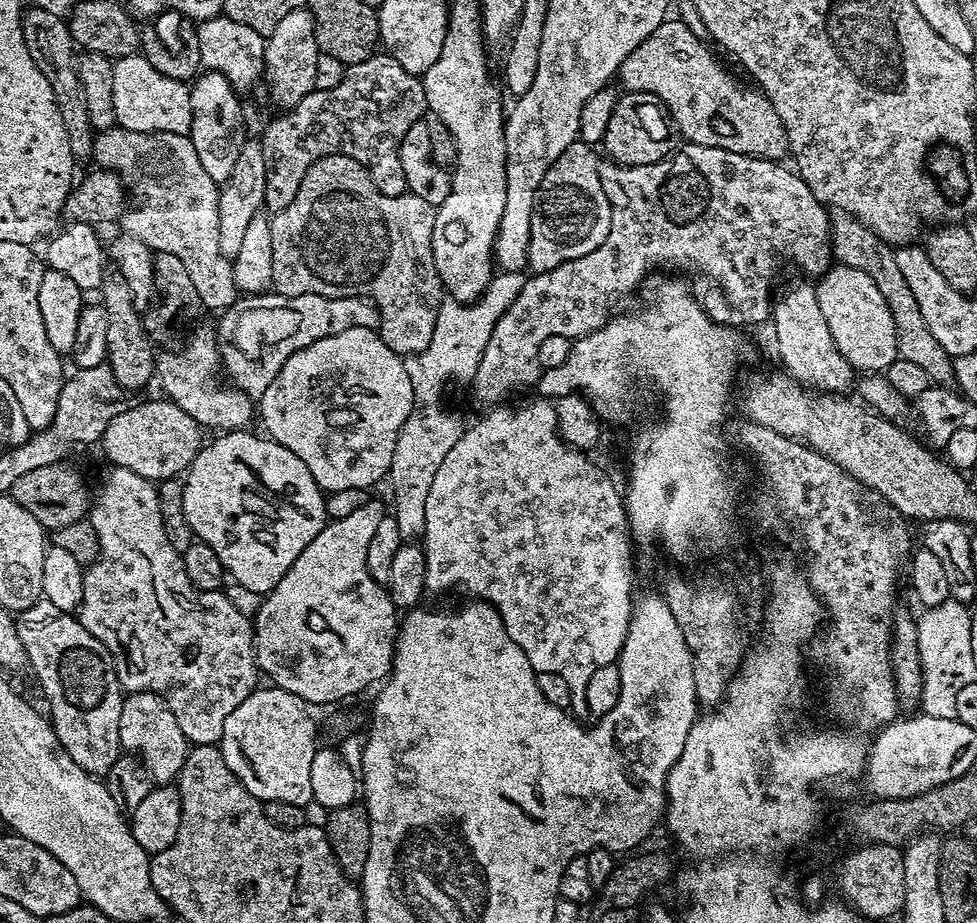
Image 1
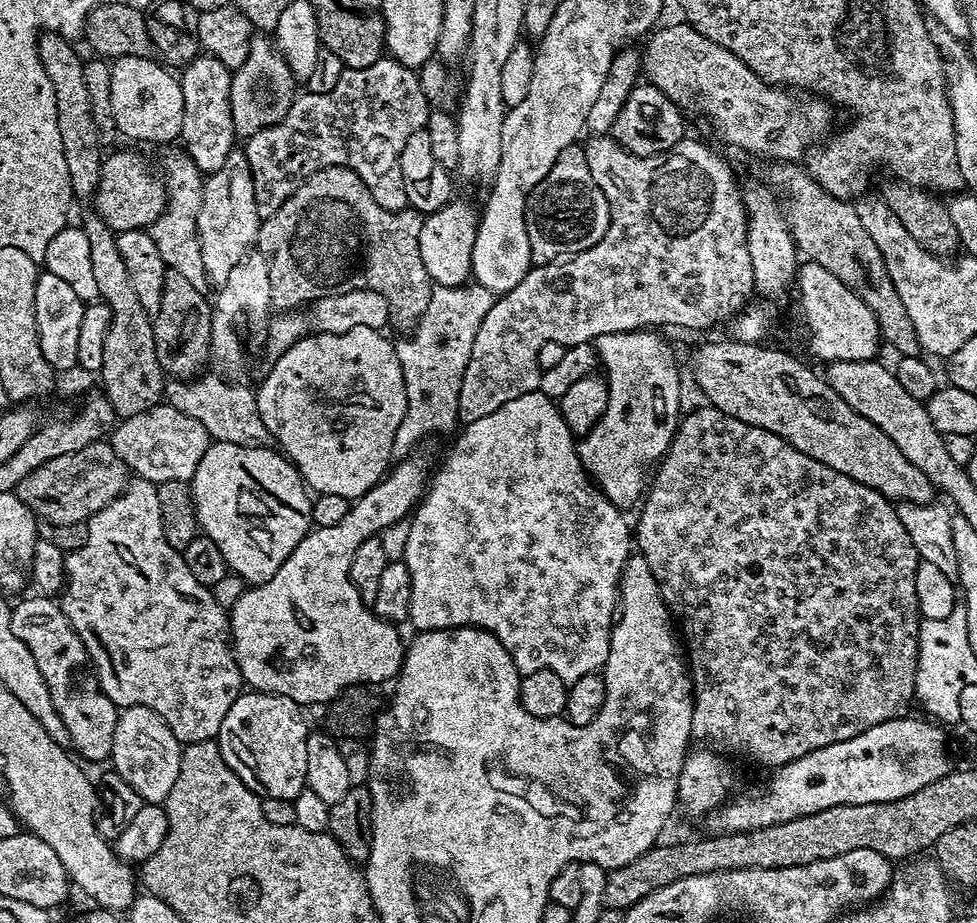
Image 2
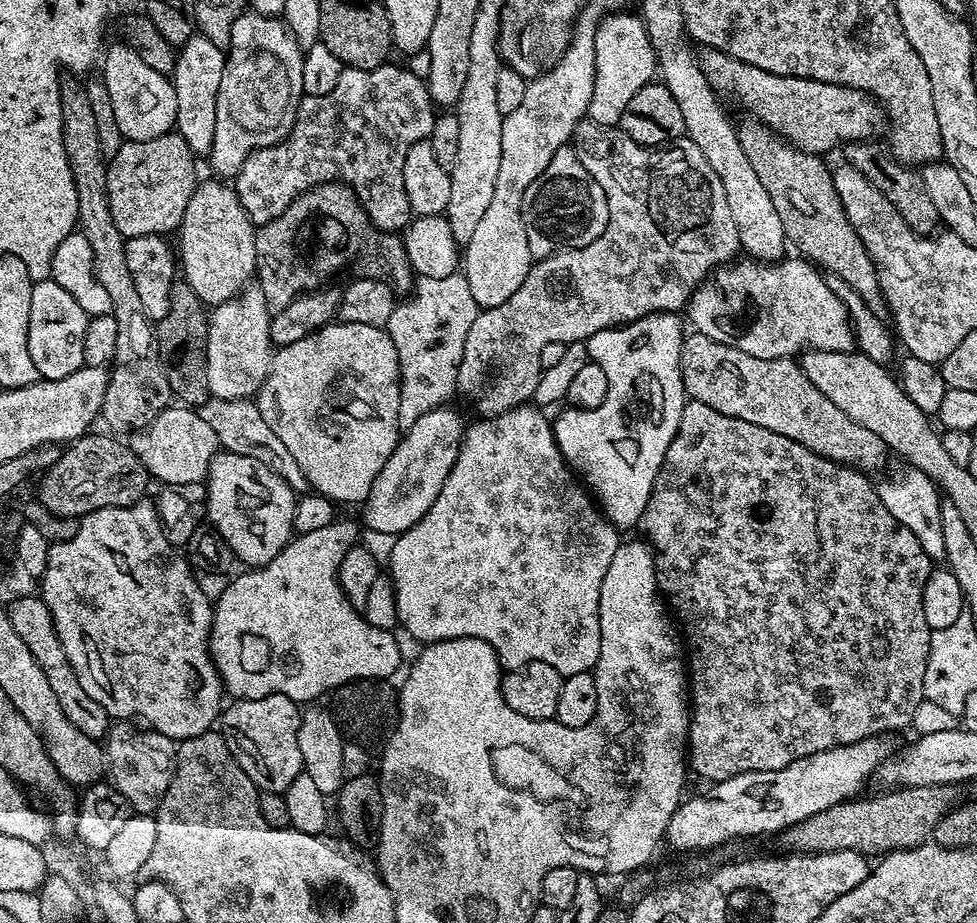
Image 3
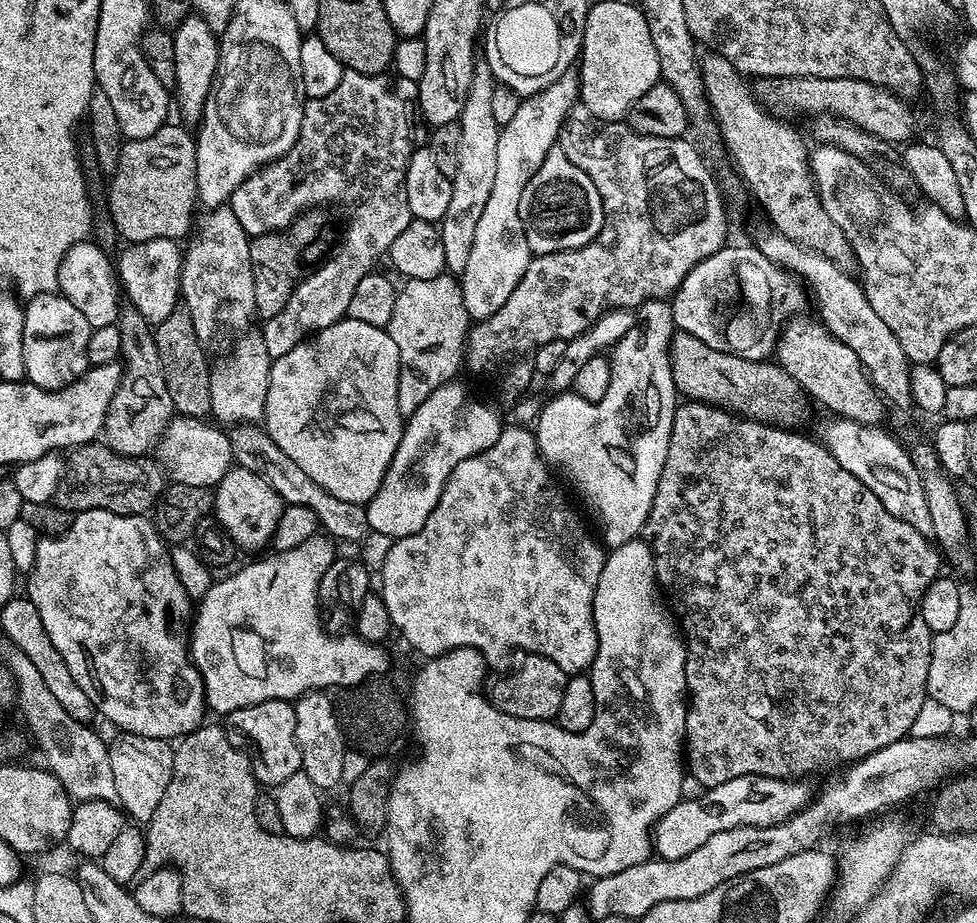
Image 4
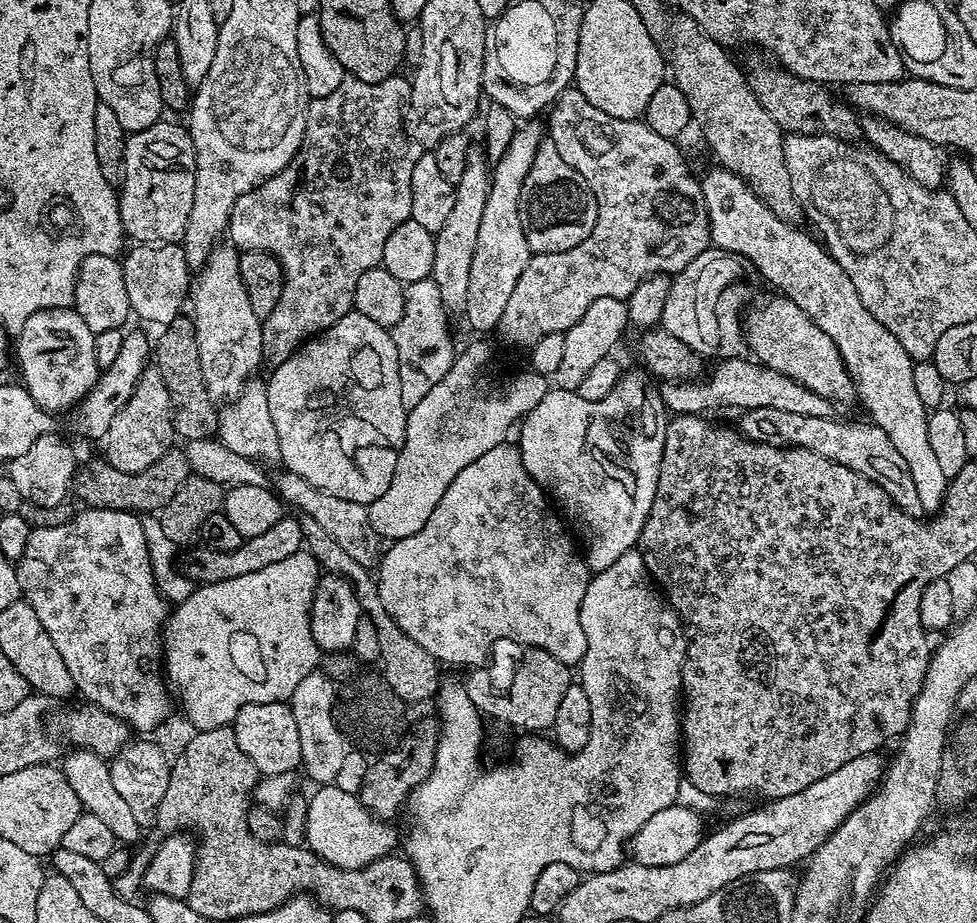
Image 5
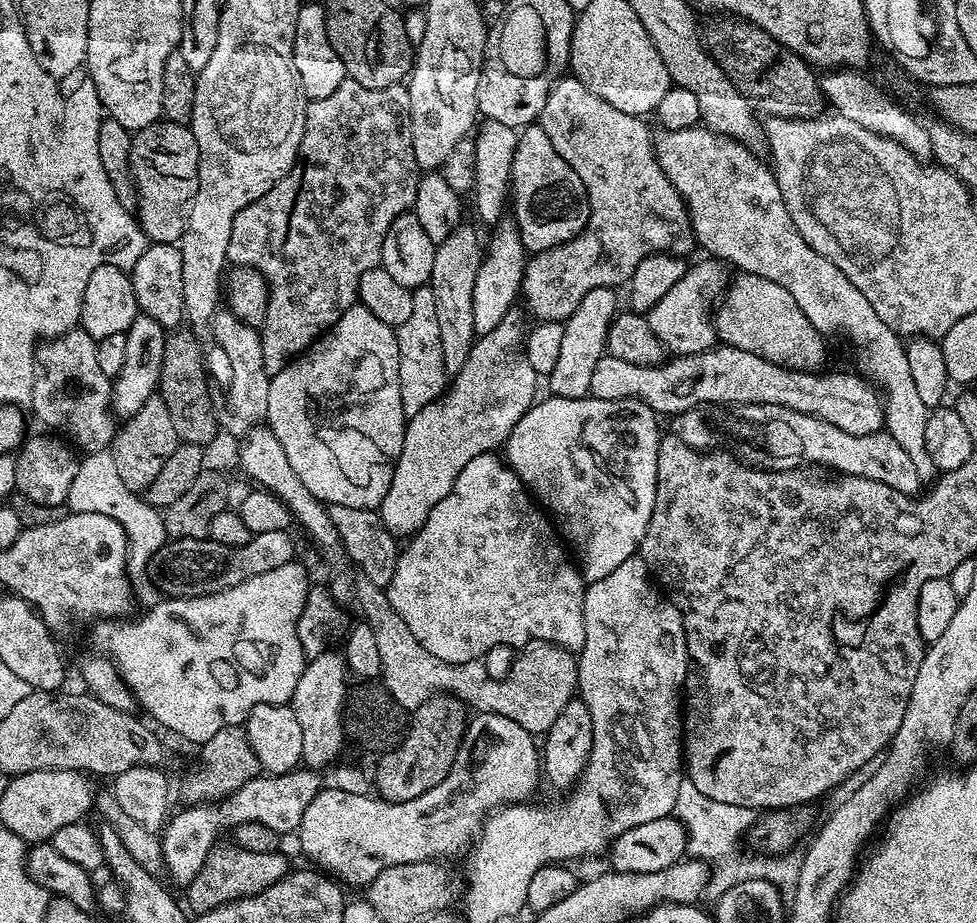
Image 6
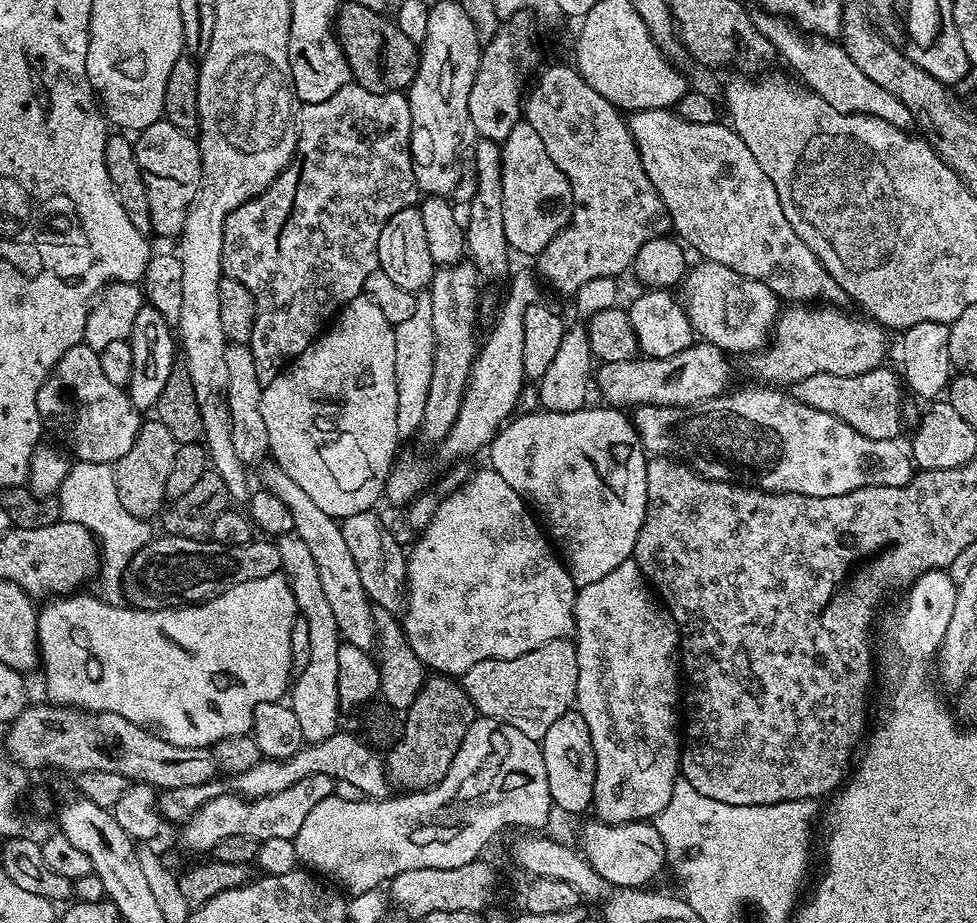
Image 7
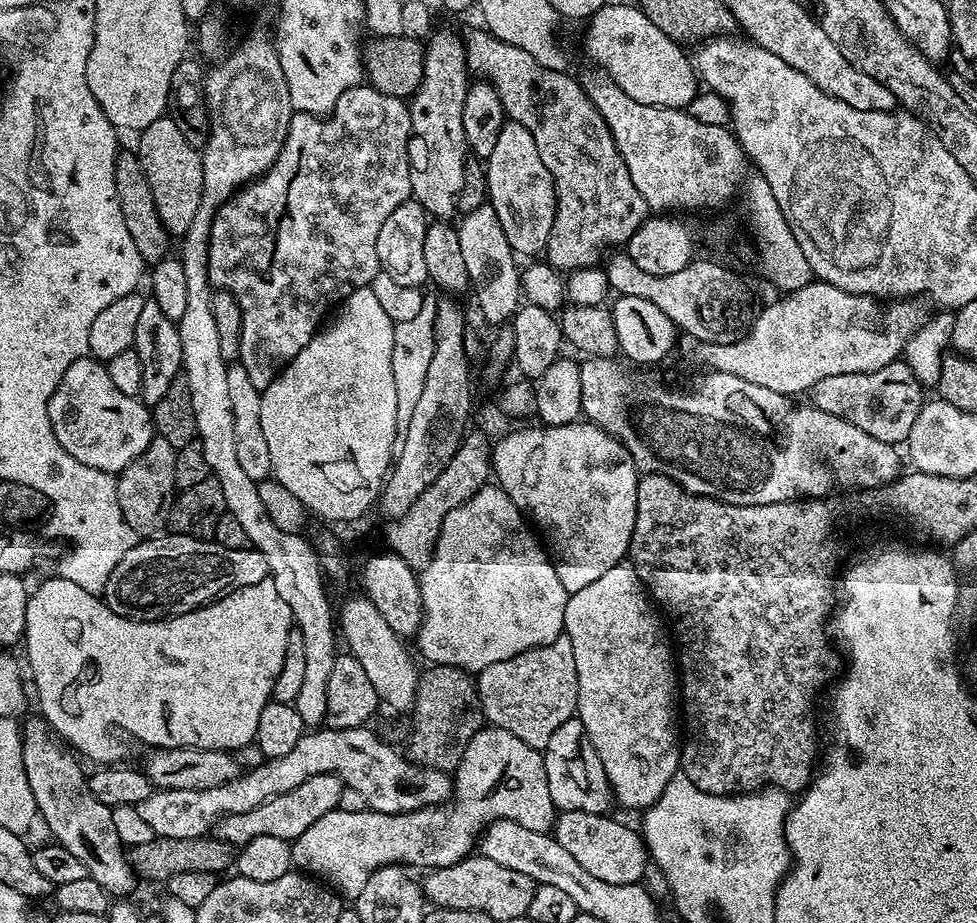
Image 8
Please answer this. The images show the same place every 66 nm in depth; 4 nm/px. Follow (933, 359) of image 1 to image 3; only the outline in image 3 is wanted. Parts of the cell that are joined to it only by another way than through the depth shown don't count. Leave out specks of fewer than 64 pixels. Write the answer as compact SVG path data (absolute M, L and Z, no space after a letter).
M747 123L740 124L738 128L742 150L746 152L782 220L787 243L792 248L796 247L803 259L812 261L829 277L845 280L874 315L887 317L888 305L880 292L876 267L866 246L862 246L862 238L858 238L854 226L850 226L844 208L836 197L830 168L820 161L823 159L817 153L798 150L765 124Z

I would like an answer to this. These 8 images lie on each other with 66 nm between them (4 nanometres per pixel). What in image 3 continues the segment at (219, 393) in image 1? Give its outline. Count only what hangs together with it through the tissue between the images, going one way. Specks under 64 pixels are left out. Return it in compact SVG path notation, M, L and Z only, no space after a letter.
M209 398L199 405L199 414L206 420L207 425L214 430L220 439L220 448L225 452L246 454L246 458L258 458L270 470L274 470L298 494L309 491L308 479L302 474L298 462L294 462L294 454L286 450L286 445L280 441L278 434L266 426L266 421L258 410L255 399L247 400L218 400Z

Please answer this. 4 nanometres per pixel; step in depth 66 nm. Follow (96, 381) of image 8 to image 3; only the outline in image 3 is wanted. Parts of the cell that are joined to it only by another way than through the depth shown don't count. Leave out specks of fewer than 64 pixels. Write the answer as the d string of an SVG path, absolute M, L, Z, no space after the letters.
M49 278L33 283L30 294L28 345L30 358L34 358L34 366L43 379L66 378L79 368L85 367L82 345L86 339L89 319L82 306L78 306L72 295L67 290L62 290L62 286L58 286L58 282Z

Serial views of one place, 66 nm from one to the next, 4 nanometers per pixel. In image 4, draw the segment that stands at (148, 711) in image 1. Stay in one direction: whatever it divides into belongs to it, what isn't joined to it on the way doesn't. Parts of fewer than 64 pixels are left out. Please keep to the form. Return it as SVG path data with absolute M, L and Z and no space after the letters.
M129 732L117 737L116 741L108 744L116 800L128 816L129 814L133 816L133 821L147 822L152 819L154 810L158 810L158 802L162 802L162 794L166 794L166 786L170 786L173 749L165 741L142 738L138 734Z

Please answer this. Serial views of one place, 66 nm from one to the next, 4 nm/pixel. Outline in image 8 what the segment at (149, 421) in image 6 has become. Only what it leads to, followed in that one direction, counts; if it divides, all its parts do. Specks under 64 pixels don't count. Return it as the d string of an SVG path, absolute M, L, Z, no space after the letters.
M153 435L150 446L146 446L146 450L116 476L116 497L122 518L126 518L137 537L151 538L167 525L172 504L178 495L174 478L177 451L170 442L166 442L166 438Z

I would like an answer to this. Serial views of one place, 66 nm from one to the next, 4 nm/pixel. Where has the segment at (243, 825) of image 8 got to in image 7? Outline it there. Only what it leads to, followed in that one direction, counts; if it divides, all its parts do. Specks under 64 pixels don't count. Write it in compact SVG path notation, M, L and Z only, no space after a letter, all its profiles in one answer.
M314 774L302 778L300 782L294 782L290 790L282 790L278 794L269 796L258 796L255 798L245 798L239 794L225 794L214 798L210 802L203 804L198 811L188 820L184 821L180 832L180 844L188 852L208 852L211 853L216 849L223 840L231 836L249 836L250 839L257 842L272 840L274 838L284 838L293 840L298 834L298 829L302 827L302 822L309 816L310 810L322 802L322 798L333 795L334 781L331 776Z

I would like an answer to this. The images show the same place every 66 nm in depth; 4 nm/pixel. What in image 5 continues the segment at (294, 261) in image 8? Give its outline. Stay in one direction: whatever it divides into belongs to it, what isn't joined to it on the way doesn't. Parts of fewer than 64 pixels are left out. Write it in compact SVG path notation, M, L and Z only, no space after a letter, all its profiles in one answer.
M404 74L391 76L382 82L362 82L345 78L338 86L338 90L307 101L304 137L291 162L281 172L274 174L254 190L242 194L242 198L238 198L238 202L234 202L226 229L227 239L232 247L240 252L269 252L280 264L280 269L284 271L284 285L282 294L278 298L278 306L274 306L274 310L270 310L270 314L263 317L262 320L262 354L265 365L275 366L286 362L286 358L290 358L305 340L310 340L314 334L319 334L330 326L334 326L334 322L338 322L338 318L353 311L358 278L362 278L362 274L366 274L366 270L381 267L386 238L390 238L390 234L394 234L394 230L398 226L402 226L402 222L411 220L410 174L414 174L414 162L417 158L417 153L412 152L413 141L406 131L406 109L409 107L411 99L412 85L409 77L407 75L404 77Z

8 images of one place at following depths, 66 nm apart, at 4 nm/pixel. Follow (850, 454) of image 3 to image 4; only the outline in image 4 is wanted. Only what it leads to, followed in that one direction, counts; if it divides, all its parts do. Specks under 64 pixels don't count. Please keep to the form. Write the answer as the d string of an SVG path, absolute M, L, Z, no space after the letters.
M679 330L672 333L668 361L677 393L689 401L714 404L745 418L751 417L777 426L795 425L792 423L804 412L804 404L799 400L802 396L800 387L775 362L747 360L719 352L706 346L706 342L698 342L694 334Z

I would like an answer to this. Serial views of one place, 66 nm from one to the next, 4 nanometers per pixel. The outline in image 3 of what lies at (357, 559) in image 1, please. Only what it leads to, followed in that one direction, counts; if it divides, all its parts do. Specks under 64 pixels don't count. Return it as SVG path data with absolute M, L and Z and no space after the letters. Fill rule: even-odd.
M452 406L435 408L407 429L396 442L386 466L378 474L367 500L363 501L364 520L372 532L399 534L410 530L434 506L438 490L446 482L450 470L460 453L466 423ZM334 522L330 526L322 526L322 530L310 530L301 532L295 538L289 540L288 545L280 551L268 564L261 568L244 570L241 576L233 575L226 586L225 592L214 601L212 613L212 635L210 637L210 651L212 661L220 672L220 680L224 683L224 691L229 697L238 700L253 700L254 698L266 698L270 694L282 694L286 698L297 702L316 702L319 696L327 697L329 694L349 684L351 680L382 680L387 681L400 668L400 644L395 640L393 633L386 629L378 629L372 626L351 602L346 594L340 589L340 567L342 558L357 543L356 528L352 524L340 524Z

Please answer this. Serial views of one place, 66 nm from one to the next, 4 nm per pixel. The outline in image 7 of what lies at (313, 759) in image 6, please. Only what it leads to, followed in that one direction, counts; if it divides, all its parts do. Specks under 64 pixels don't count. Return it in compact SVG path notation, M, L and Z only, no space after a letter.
M285 534L279 537L278 547L281 569L294 594L297 609L302 613L303 623L308 625L310 638L310 662L306 662L303 670L291 681L290 707L298 718L304 744L317 744L338 731L336 719L342 716L338 698L338 650L342 637L338 622L334 622L334 610L330 610L330 602L326 602L322 582L318 579L318 566L314 566L314 557L306 542L294 534Z

